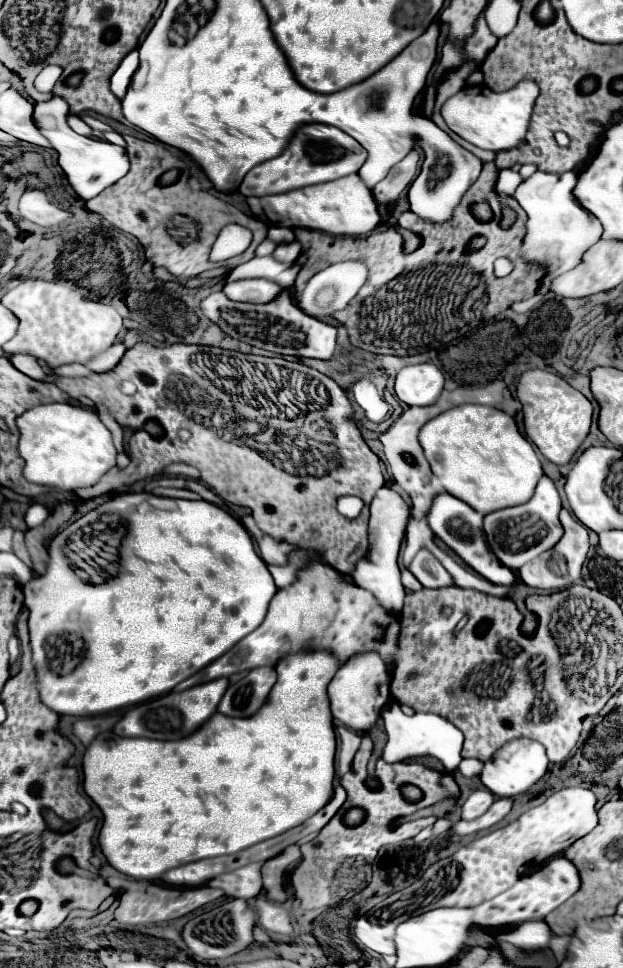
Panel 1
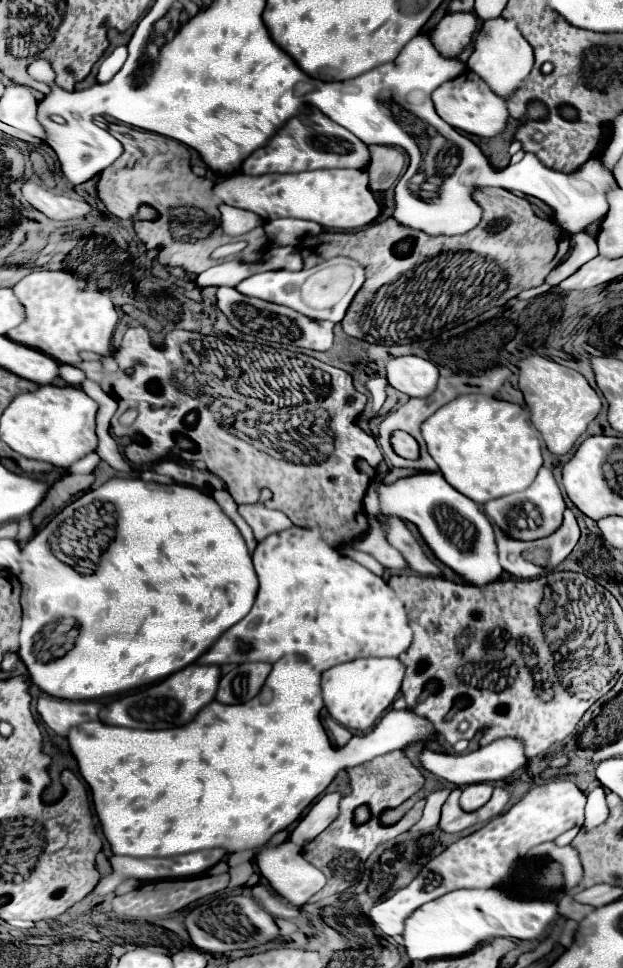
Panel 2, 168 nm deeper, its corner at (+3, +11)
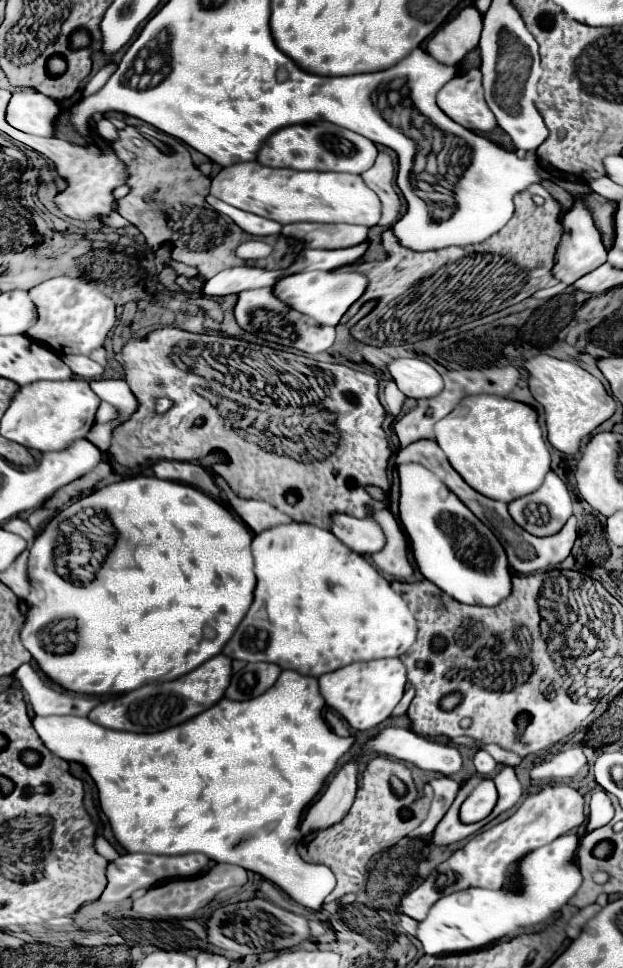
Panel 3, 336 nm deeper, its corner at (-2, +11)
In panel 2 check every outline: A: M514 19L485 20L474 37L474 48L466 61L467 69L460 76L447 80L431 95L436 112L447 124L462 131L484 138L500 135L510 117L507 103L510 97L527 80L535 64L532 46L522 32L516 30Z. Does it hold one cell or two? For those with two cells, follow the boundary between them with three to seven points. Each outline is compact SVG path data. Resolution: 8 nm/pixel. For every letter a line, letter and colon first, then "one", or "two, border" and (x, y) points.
A: two, border (467, 69), (471, 69), (492, 91), (507, 102)

